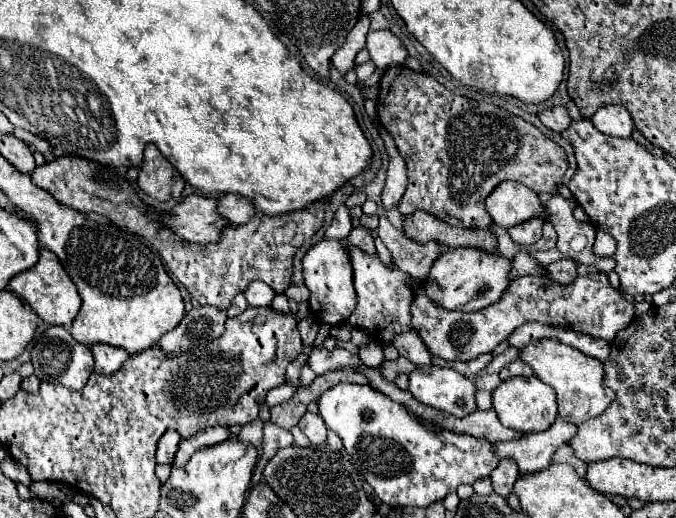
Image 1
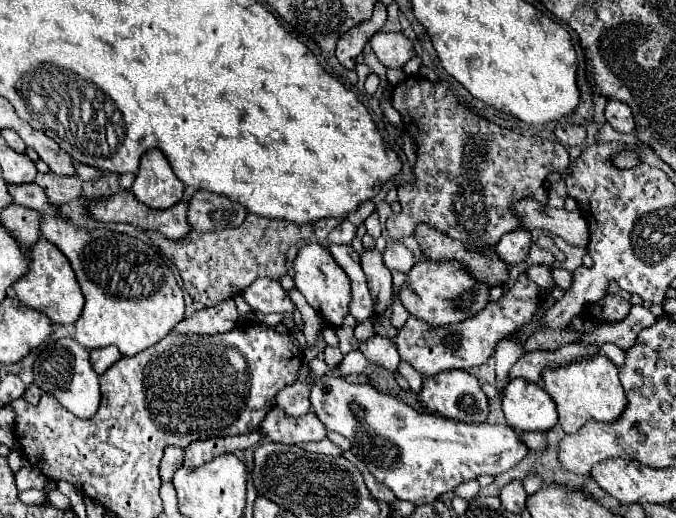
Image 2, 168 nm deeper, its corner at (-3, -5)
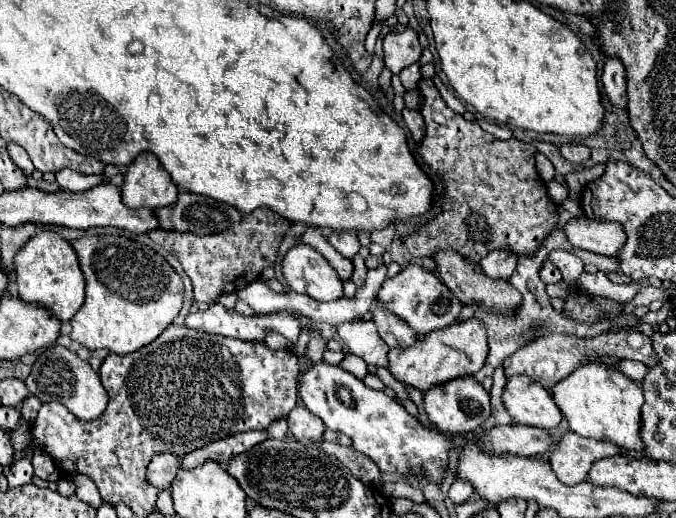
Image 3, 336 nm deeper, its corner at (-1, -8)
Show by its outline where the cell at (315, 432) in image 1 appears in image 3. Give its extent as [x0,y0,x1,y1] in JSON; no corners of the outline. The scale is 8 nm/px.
[288,405,324,441]

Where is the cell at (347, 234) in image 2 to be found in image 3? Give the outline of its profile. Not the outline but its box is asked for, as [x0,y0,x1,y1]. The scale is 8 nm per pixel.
[328,231,360,259]

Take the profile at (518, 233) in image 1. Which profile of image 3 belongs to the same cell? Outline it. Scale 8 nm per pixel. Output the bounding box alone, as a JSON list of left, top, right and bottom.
[480,249,518,279]

